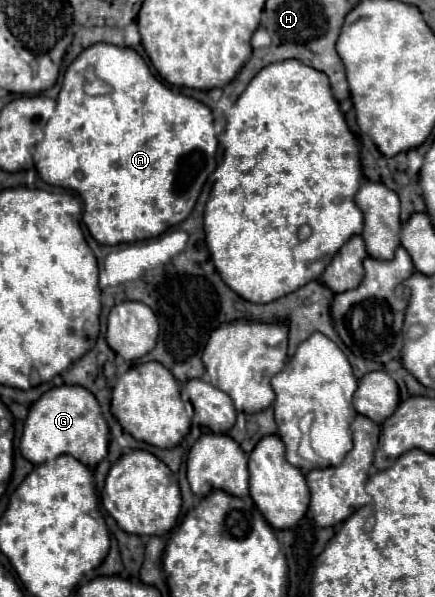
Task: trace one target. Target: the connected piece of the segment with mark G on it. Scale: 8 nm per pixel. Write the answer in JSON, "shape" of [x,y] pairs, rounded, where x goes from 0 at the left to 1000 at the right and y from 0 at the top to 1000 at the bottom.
{"shape":[[[136,647],[103,657],[67,687],[48,730],[48,760],[71,777],[99,777],[131,764],[172,764],[205,784],[218,784],[246,764],[251,715],[218,663],[186,647]]]}

